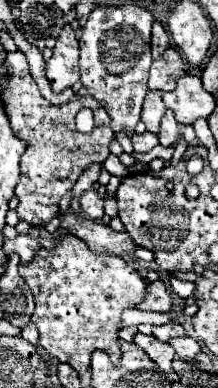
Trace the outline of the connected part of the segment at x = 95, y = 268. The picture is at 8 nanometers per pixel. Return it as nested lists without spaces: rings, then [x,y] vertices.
[[[64,234],[52,250],[42,248],[28,264],[20,264],[18,274],[24,278],[30,292],[34,294],[36,310],[32,314],[32,322],[40,332],[40,346],[52,358],[72,366],[76,372],[90,370],[90,356],[94,350],[106,352],[114,364],[120,362],[120,346],[118,346],[120,314],[126,308],[132,308],[138,302],[142,302],[146,296],[146,280],[132,266],[128,266],[120,256],[94,254],[80,238]]]

